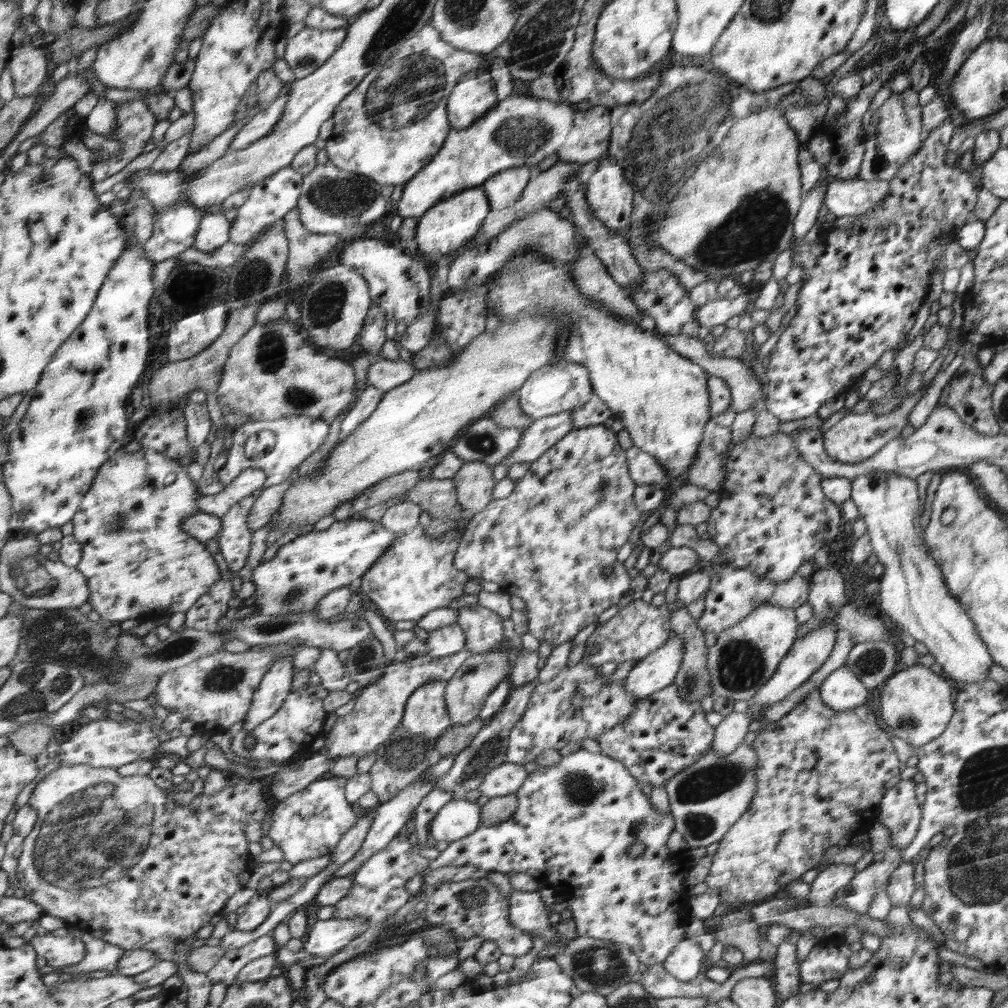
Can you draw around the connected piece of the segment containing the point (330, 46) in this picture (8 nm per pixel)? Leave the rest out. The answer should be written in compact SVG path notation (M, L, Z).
M304 27L300 32L287 41L286 50L284 50L283 60L287 66L292 70L296 82L304 79L306 76L312 75L318 68L323 67L325 63L343 45L344 40L347 39L347 27L340 27L337 29L316 29Z

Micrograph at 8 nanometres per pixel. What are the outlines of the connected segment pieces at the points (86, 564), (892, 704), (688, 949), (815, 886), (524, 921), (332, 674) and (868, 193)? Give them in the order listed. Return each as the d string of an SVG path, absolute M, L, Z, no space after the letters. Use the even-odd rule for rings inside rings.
M142 448L132 453L122 449L106 464L103 464L96 482L92 485L92 490L84 497L83 507L73 521L75 524L73 536L83 545L83 560L77 568L89 578L93 593L91 604L93 605L93 609L104 619L108 619L114 622L114 624L117 623L119 625L121 622L126 622L126 620L157 620L167 614L172 615L176 614L176 612L186 613L194 608L194 604L196 604L206 592L212 590L214 584L218 584L218 582L222 580L222 570L220 570L220 564L218 564L220 557L212 554L212 552L208 550L208 546L206 546L202 540L195 538L190 532L187 532L187 530L183 528L185 521L196 517L198 512L200 512L198 500L200 500L202 496L203 494L200 488L198 488L197 481L192 480L190 474L188 474L187 467L182 467L178 459L173 459L158 451Z
M926 666L900 667L898 672L885 681L880 700L880 720L890 728L886 730L888 734L904 739L915 751L918 747L939 738L946 730L946 724L950 723L950 718L954 718L950 682L936 676Z
M688 938L680 940L670 955L664 959L663 968L674 978L688 982L700 974L705 956L698 942Z
M829 864L814 877L808 891L809 904L812 906L827 905L836 898L836 892L844 888L853 878L856 866L850 864Z
M513 887L509 897L508 918L514 928L524 930L531 937L540 936L544 938L546 946L550 946L550 942L556 938L556 930L550 927L549 913L540 897L539 891L524 892Z
M322 648L321 658L313 665L314 672L322 679L328 691L344 690L351 682L345 664L338 659L338 651Z
M832 178L827 184L822 204L837 217L856 216L872 210L890 195L886 180L839 180Z

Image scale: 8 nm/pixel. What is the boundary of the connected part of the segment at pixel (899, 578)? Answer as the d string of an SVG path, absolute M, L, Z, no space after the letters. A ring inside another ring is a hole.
M872 471L856 477L852 481L851 498L859 510L861 522L870 538L872 553L877 555L878 562L886 569L877 579L877 595L880 598L880 608L896 623L897 628L910 634L916 641L922 642L928 648L929 654L942 665L942 675L952 677L959 686L988 678L988 668L994 662L991 660L990 650L976 632L975 623L967 615L966 609L948 593L943 572L931 558L931 554L922 546L920 532L914 526L914 516L920 514L920 498L918 498L918 484L916 479L900 475L900 473L886 473L886 471Z

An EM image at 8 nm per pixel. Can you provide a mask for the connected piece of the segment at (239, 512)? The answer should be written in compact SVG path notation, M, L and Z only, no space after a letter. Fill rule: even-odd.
M256 495L242 498L236 506L228 512L224 520L225 532L218 540L221 558L238 573L245 565L252 548L254 531L248 528L248 516L256 502Z

